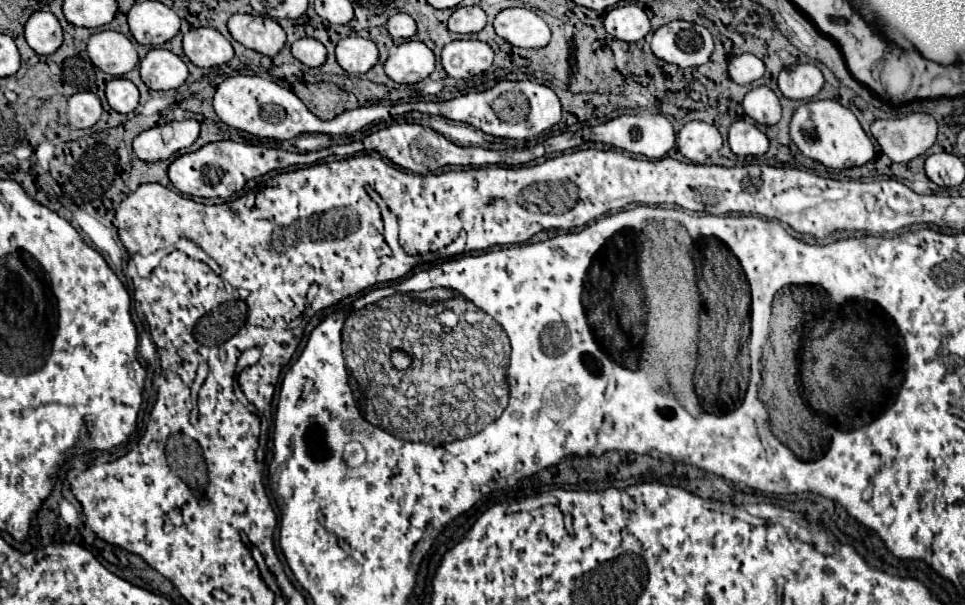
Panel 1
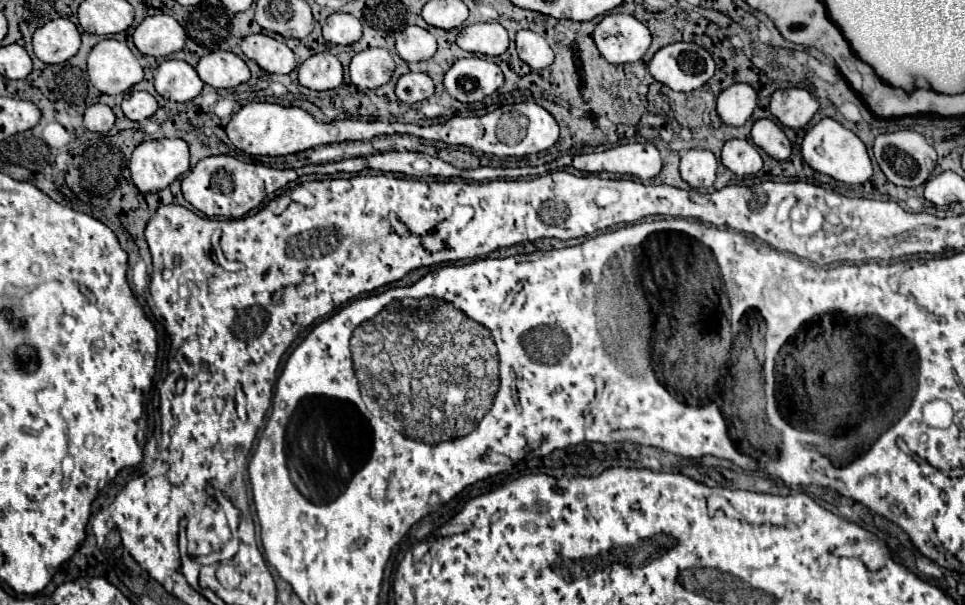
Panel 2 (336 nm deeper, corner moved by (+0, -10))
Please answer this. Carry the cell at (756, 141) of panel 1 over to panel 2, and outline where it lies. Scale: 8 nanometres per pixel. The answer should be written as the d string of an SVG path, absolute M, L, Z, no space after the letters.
M731 139L721 151L721 163L735 175L751 175L763 167L757 147L743 139Z

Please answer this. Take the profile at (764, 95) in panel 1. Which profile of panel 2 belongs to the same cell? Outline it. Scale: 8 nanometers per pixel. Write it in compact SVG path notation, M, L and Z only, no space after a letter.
M757 119L753 123L751 137L753 137L753 143L757 147L761 147L769 157L773 157L777 161L789 159L791 143L785 137L785 133L781 131L781 127L777 123L773 123L771 119Z

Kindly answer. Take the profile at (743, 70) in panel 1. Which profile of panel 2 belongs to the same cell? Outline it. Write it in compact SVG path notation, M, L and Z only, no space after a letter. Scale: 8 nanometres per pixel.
M735 83L721 91L717 97L719 117L731 127L745 125L751 119L755 105L757 91L749 83Z

